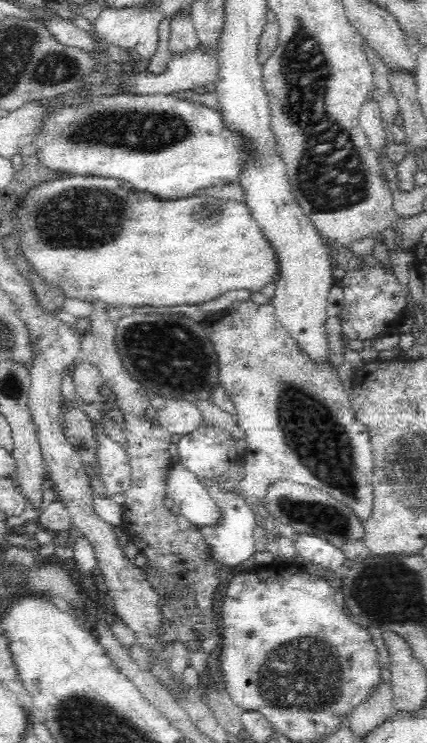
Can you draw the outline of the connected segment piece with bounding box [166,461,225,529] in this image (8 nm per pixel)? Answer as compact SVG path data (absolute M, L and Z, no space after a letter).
M176 461L170 468L167 498L174 500L191 523L200 529L215 529L225 523L225 512L209 495L209 483L189 472L180 462Z

